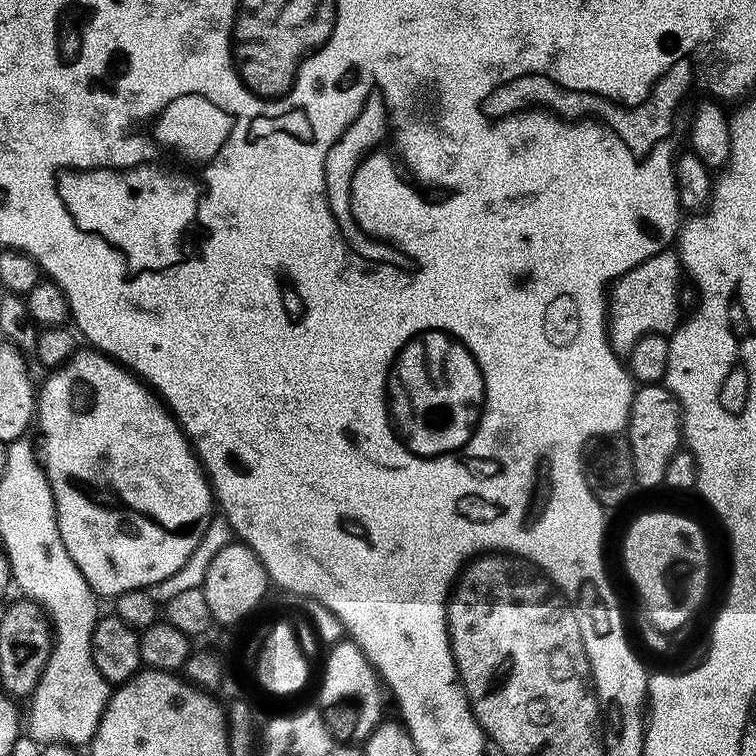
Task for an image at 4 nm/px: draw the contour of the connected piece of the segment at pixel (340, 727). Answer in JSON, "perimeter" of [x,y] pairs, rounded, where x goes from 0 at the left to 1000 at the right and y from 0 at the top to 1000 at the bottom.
{"perimeter":[[[464,844],[438,853],[433,861],[434,869],[429,873],[429,901],[423,905],[422,940],[446,979],[480,981],[511,947],[505,901],[492,877],[484,870],[484,865]]]}

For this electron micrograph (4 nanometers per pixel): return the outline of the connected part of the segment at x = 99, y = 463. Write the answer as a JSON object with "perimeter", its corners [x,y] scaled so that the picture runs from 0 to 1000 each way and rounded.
{"perimeter":[[[111,463],[102,464],[101,470],[94,471],[89,481],[65,491],[62,496],[57,499],[56,507],[50,513],[50,566],[53,561],[53,604],[50,604],[52,612],[58,620],[61,632],[63,634],[63,642],[69,649],[69,657],[71,659],[71,669],[74,671],[74,689],[77,690],[77,701],[82,706],[82,717],[87,722],[87,728],[93,733],[93,738],[103,749],[103,754],[108,754],[108,759],[114,765],[114,770],[122,776],[123,783],[127,784],[128,790],[138,791],[138,788],[144,788],[144,791],[152,791],[160,788],[163,783],[171,783],[179,778],[188,778],[192,780],[200,779],[202,774],[214,770],[220,765],[225,765],[228,759],[233,755],[239,754],[247,739],[255,733],[258,724],[262,722],[263,714],[269,709],[269,704],[274,698],[274,693],[279,685],[283,683],[283,657],[280,653],[280,643],[275,638],[274,628],[265,612],[259,606],[259,599],[257,597],[255,589],[251,586],[247,577],[245,577],[242,569],[238,566],[237,561],[233,558],[231,550],[217,538],[216,529],[185,501],[184,497],[177,492],[169,491],[168,487],[161,481],[153,480],[153,478],[147,476],[144,471],[139,471],[136,466],[130,466],[126,463]]]}

